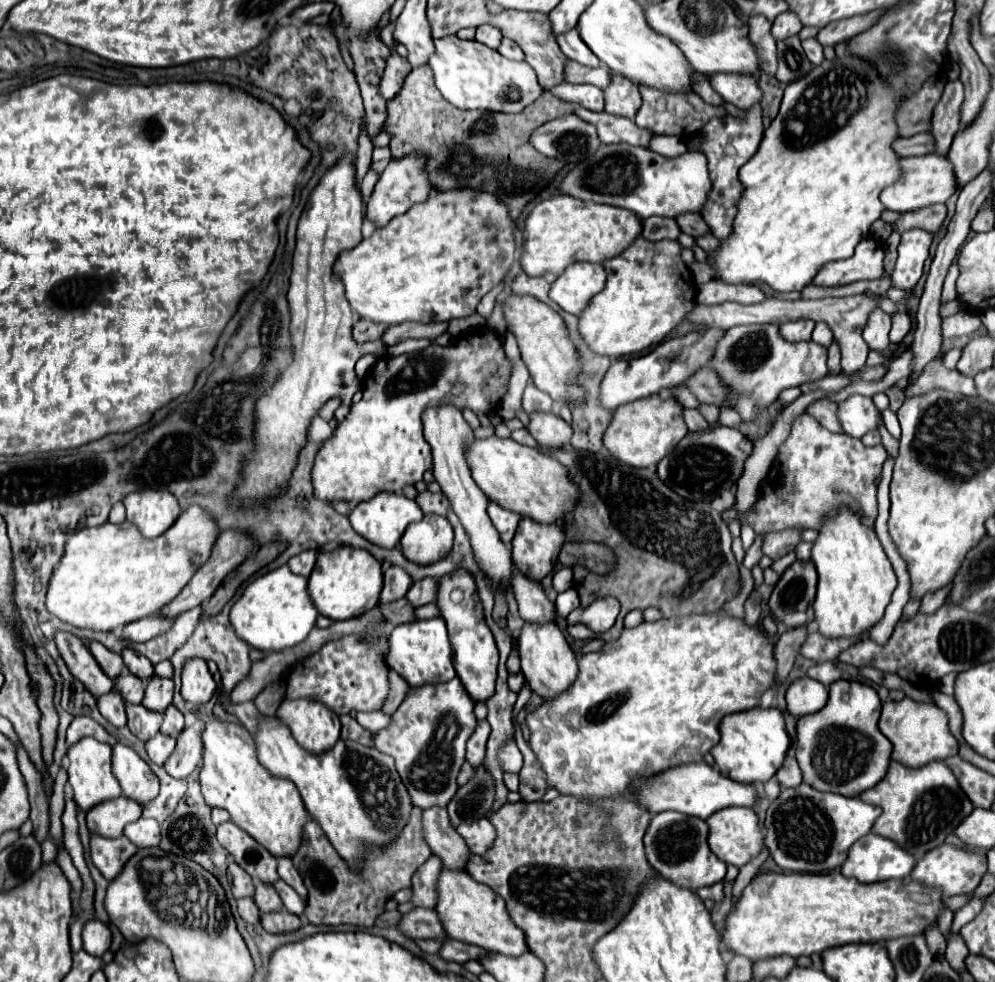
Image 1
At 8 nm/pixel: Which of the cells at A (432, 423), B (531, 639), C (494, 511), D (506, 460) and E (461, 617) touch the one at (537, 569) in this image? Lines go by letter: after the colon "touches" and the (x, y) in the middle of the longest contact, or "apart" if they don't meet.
A: touches (511, 555)
B: apart
C: touches (515, 531)
D: touches (544, 522)
E: apart

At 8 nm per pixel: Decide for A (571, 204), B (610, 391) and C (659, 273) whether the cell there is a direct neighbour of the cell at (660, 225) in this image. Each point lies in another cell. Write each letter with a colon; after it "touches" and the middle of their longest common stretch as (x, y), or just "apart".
A: touches (641, 226)
B: apart
C: touches (656, 241)

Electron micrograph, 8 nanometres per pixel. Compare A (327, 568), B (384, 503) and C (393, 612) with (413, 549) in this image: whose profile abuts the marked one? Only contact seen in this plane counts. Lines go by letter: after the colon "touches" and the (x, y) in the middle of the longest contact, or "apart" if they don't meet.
A: apart
B: touches (407, 527)
C: apart

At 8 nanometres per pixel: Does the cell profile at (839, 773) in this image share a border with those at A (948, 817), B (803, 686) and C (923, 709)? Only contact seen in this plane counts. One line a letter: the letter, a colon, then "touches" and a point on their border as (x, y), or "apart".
A: touches (878, 782)
B: touches (819, 709)
C: touches (883, 733)

